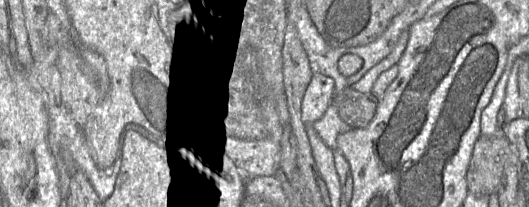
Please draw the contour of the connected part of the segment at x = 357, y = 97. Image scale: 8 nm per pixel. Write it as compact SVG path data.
M348 86L339 92L334 89L331 105L336 106L340 118L351 128L363 128L373 119L379 99L371 92L362 93Z

